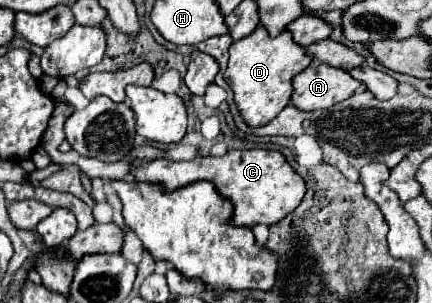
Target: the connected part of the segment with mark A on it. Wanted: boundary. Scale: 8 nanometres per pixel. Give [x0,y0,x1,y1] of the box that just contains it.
[292,62,362,110]

